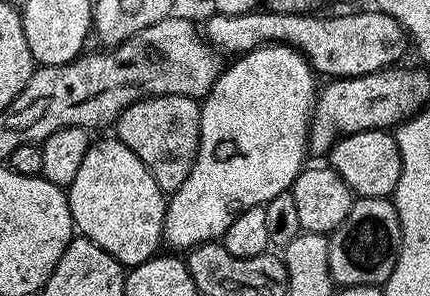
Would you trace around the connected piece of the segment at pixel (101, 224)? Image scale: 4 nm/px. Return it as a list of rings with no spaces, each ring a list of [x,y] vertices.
[[[116,136],[90,144],[75,179],[67,187],[67,196],[76,232],[103,247],[122,267],[142,265],[158,252],[165,228],[166,198],[135,151]]]

